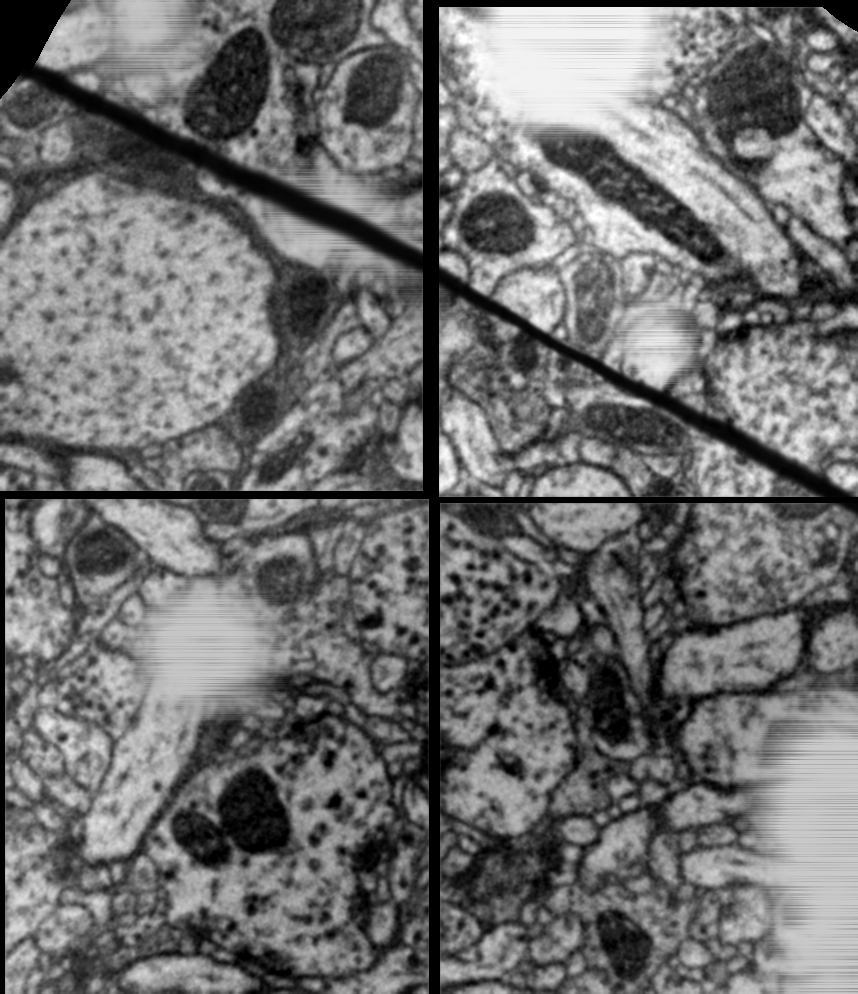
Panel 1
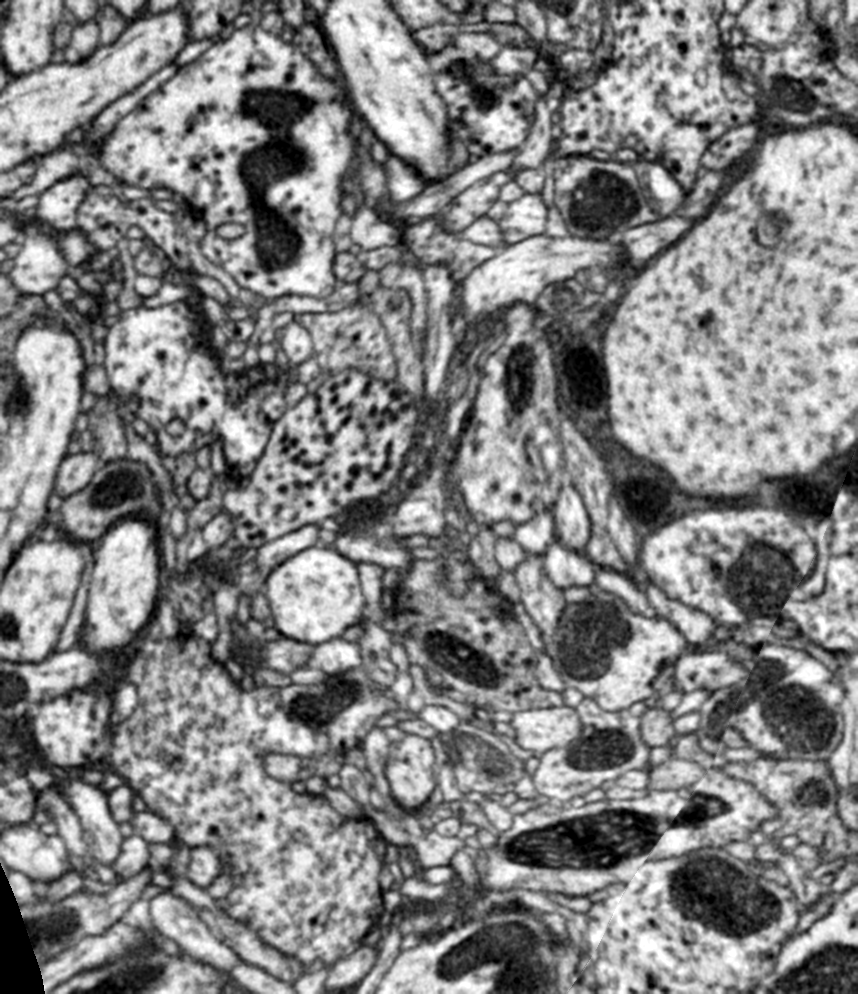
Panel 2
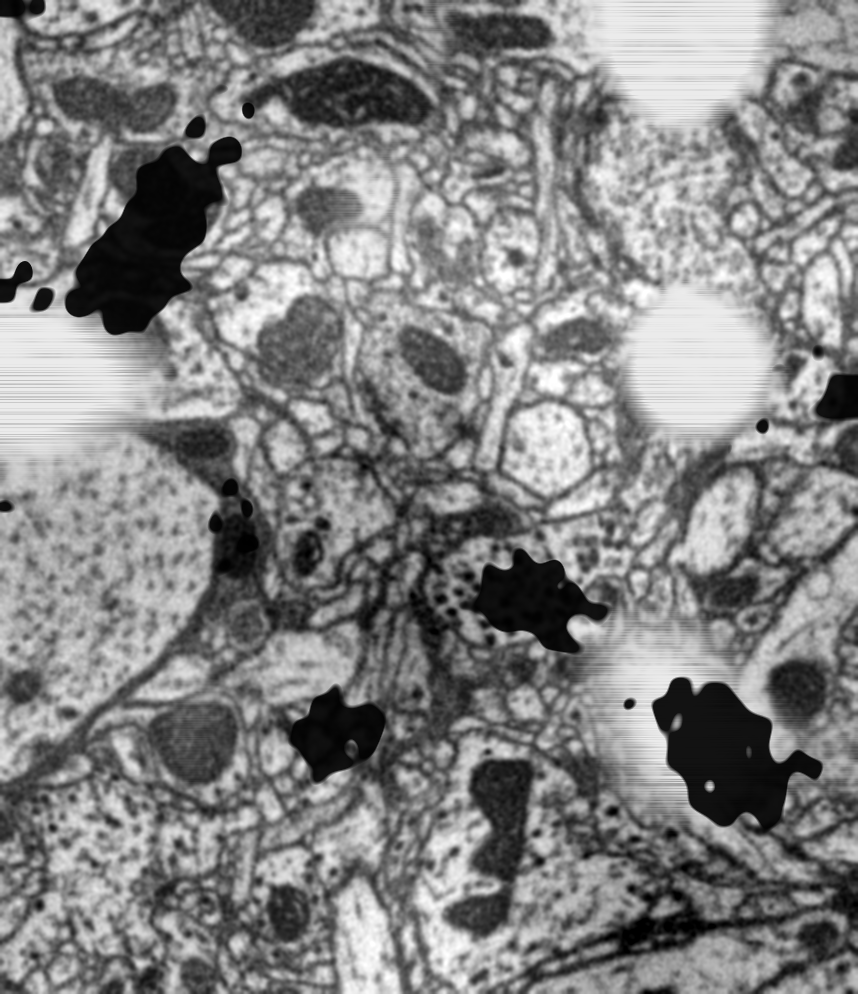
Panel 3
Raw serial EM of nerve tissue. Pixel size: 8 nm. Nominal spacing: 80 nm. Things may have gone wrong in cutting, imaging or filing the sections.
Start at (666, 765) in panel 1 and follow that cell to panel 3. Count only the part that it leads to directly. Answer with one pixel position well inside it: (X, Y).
(753, 619)

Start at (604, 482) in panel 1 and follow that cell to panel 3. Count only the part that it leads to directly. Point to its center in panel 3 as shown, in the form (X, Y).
(546, 449)

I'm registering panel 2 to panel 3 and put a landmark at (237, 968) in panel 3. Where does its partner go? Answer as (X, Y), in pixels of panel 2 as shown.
(528, 21)

